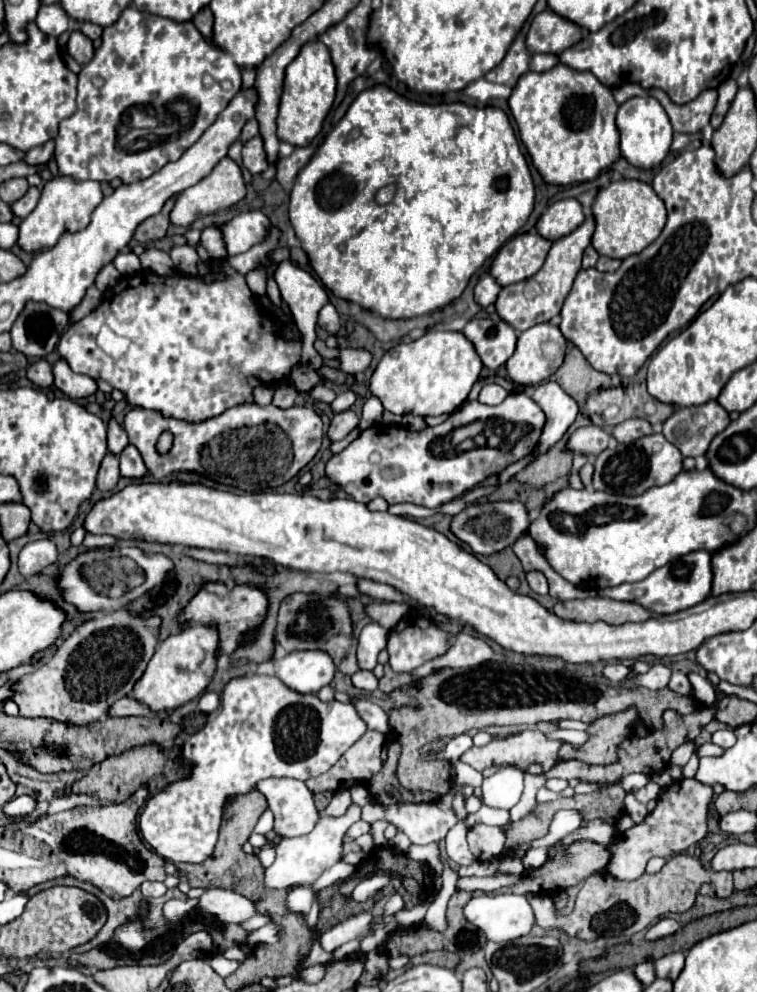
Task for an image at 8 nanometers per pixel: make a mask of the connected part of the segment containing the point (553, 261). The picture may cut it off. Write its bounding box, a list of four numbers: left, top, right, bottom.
[495,216,595,332]

